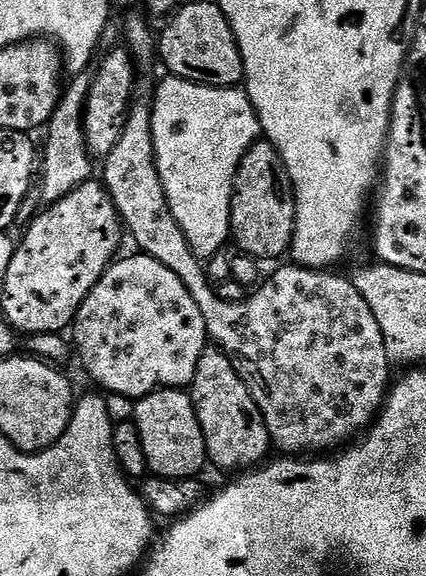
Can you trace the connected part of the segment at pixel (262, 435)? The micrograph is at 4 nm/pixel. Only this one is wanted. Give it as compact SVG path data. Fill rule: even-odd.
M207 349L197 363L189 394L197 421L201 421L201 433L205 437L207 457L212 468L215 466L223 471L239 473L260 466L272 454L271 434L261 409L257 409L251 390L245 381L241 381L237 369L233 369L229 356L218 349Z

